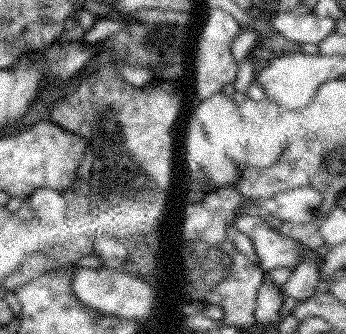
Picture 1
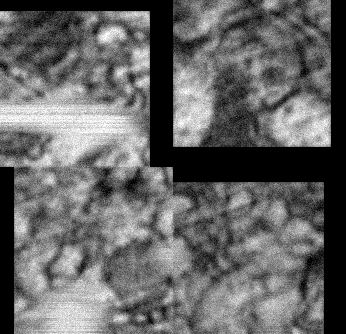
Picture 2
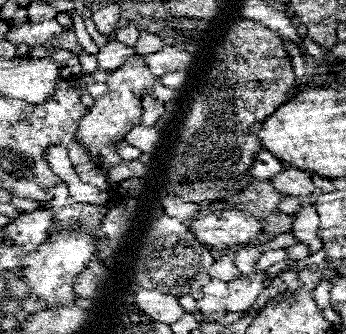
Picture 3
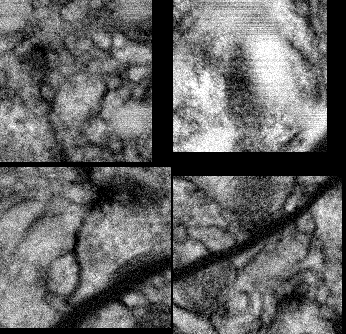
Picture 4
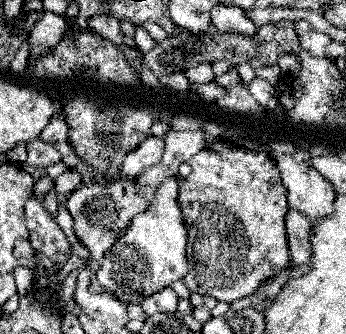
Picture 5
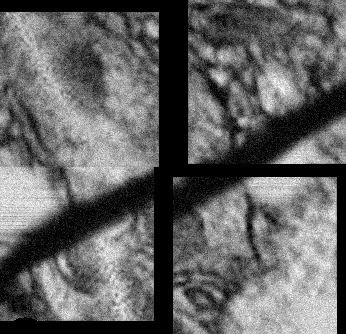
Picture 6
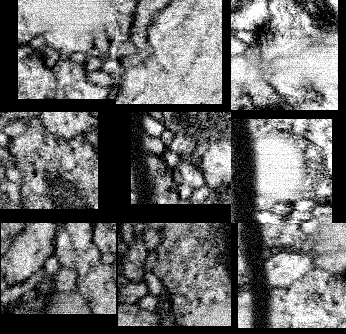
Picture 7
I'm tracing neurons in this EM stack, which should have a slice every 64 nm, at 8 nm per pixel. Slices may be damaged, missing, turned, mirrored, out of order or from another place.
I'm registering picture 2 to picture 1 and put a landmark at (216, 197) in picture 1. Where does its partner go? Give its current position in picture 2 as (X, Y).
(122, 204)

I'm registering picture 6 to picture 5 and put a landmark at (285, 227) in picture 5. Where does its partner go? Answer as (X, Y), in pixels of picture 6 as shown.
(250, 228)

